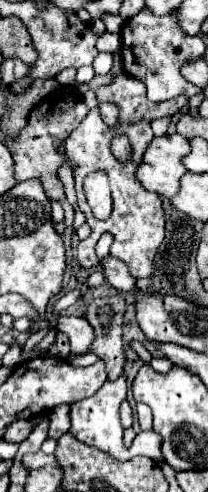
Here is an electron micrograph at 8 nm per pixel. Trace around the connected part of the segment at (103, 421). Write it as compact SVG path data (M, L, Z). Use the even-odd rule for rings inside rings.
M121 375L115 381L105 381L103 387L95 395L81 399L81 401L75 401L71 405L71 429L69 429L69 433L75 439L79 439L81 443L93 445L93 447L101 449L103 453L113 455L113 459L117 459L117 461L129 461L129 459L133 459L137 455L145 455L145 453L149 453L151 457L161 457L161 441L149 441L151 447L139 449L139 451L127 449L123 445L123 439L121 439L123 427L119 423L119 405L125 399L125 395L127 395L127 383L125 383L125 375Z

